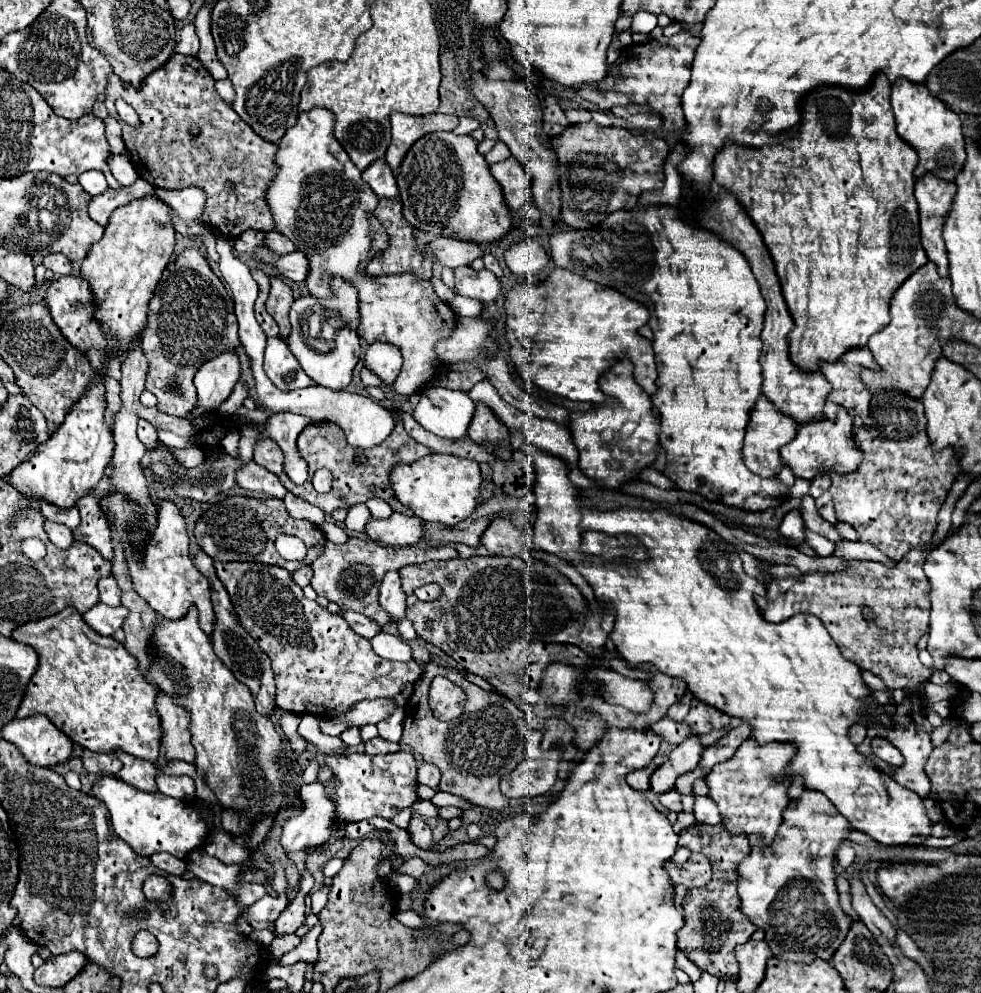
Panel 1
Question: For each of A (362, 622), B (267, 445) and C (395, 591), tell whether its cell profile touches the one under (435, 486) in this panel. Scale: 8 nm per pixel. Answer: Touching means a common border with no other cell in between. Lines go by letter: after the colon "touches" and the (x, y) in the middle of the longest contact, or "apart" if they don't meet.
A: apart
B: touches (392, 488)
C: apart

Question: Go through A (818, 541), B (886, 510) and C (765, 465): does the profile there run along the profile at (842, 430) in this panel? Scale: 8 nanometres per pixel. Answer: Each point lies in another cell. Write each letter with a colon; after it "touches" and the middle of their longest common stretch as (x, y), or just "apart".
A: apart
B: touches (861, 454)
C: touches (786, 444)

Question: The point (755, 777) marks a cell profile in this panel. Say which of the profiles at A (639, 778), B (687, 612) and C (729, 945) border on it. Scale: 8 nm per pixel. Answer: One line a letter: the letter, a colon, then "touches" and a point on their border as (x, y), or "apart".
A: apart
B: touches (779, 742)
C: touches (732, 833)

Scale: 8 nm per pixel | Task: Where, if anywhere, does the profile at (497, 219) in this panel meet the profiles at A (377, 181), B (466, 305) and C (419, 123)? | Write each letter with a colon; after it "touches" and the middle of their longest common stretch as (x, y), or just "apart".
A: touches (397, 186)
B: apart
C: touches (416, 141)

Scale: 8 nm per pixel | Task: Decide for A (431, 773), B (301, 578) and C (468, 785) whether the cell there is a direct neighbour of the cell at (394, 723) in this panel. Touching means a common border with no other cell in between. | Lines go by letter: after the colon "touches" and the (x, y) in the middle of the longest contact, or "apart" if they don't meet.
A: apart
B: apart
C: touches (403, 727)

